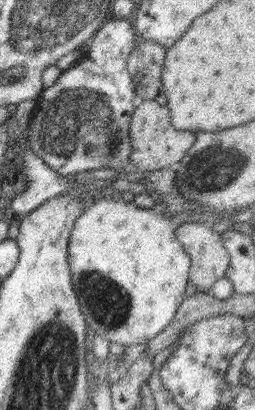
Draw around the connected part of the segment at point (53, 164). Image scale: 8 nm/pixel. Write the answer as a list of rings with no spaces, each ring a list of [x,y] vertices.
[[[110,18],[106,20],[102,26],[94,33],[94,36],[88,43],[90,49],[83,54],[75,66],[62,71],[62,74],[57,78],[55,83],[46,89],[42,89],[35,99],[35,107],[33,108],[31,118],[29,120],[29,148],[35,152],[54,172],[62,176],[68,174],[76,174],[82,171],[93,171],[101,168],[114,168],[118,170],[131,167],[130,153],[132,152],[130,132],[130,119],[132,118],[134,110],[134,97],[136,96],[134,90],[133,78],[127,70],[127,59],[133,53],[133,50],[138,45],[139,37],[135,28],[133,27],[132,19],[116,19]]]

